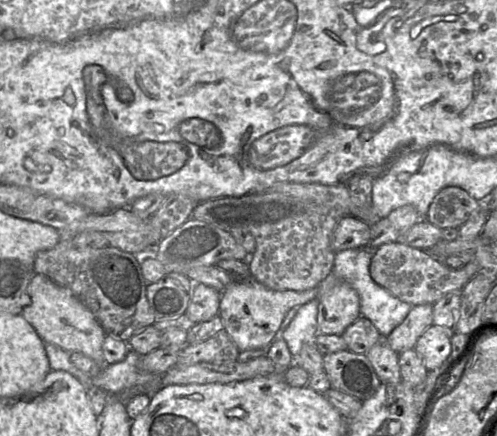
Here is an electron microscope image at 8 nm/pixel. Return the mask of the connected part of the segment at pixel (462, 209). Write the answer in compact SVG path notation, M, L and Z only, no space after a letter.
M446 186L433 198L425 219L441 229L459 228L481 203L460 187Z

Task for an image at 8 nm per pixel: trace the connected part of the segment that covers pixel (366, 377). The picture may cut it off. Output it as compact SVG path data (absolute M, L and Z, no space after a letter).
M349 350L323 356L323 365L333 389L360 401L372 397L379 388L378 378L366 355Z

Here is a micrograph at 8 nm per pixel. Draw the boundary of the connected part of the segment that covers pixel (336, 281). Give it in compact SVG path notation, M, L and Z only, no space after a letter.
M333 271L319 283L317 290L319 333L341 336L348 326L361 317L357 291L335 276Z

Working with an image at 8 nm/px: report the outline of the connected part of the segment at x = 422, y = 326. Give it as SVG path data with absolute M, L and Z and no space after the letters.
M433 305L412 306L404 321L388 336L390 347L398 354L414 349L424 331L433 325Z

